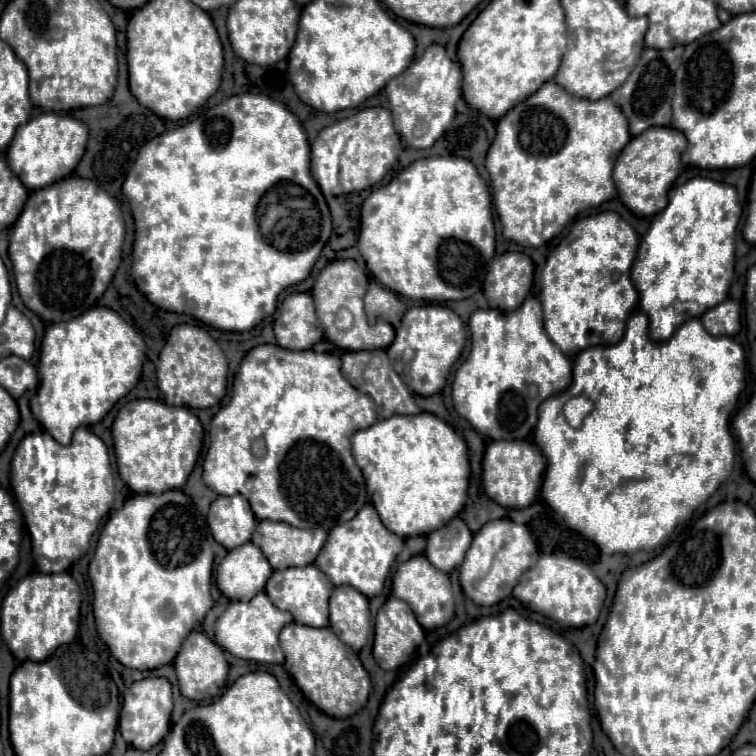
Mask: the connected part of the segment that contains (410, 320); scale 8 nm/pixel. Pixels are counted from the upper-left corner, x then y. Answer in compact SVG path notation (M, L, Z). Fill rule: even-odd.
M436 304L414 306L404 314L402 324L396 330L396 338L388 348L388 356L398 376L414 394L432 396L444 388L454 362L464 350L464 344L464 324L454 310Z

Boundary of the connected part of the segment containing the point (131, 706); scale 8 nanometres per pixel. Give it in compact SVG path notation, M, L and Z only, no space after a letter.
M144 678L130 686L124 694L122 710L120 710L120 732L122 738L140 750L150 750L158 744L166 732L170 730L170 714L172 714L172 688L166 678Z

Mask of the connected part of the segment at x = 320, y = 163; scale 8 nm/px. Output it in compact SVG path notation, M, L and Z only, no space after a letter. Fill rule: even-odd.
M374 106L320 130L312 142L312 174L324 196L340 196L378 184L394 166L400 152L400 136L392 126L388 108Z

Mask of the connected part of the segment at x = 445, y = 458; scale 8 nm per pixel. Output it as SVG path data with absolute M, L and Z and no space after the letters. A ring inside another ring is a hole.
M420 412L416 416L394 414L386 420L378 420L376 424L358 430L352 436L352 454L356 464L360 466L366 478L368 496L378 510L382 524L390 528L390 532L408 538L418 534L428 534L434 528L450 522L466 502L468 478L470 478L470 462L466 442L434 414Z

